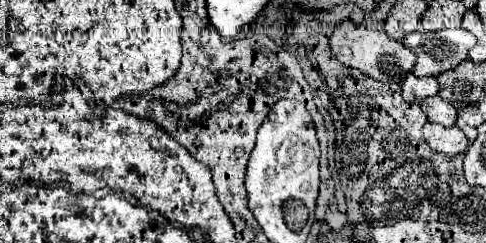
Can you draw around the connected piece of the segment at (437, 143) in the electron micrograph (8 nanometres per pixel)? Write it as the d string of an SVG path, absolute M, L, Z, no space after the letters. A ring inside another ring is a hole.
M427 121L423 127L423 137L433 151L441 151L445 155L457 155L457 153L467 151L467 147L469 147L469 139L465 137L465 133L459 127L447 129L443 125Z

